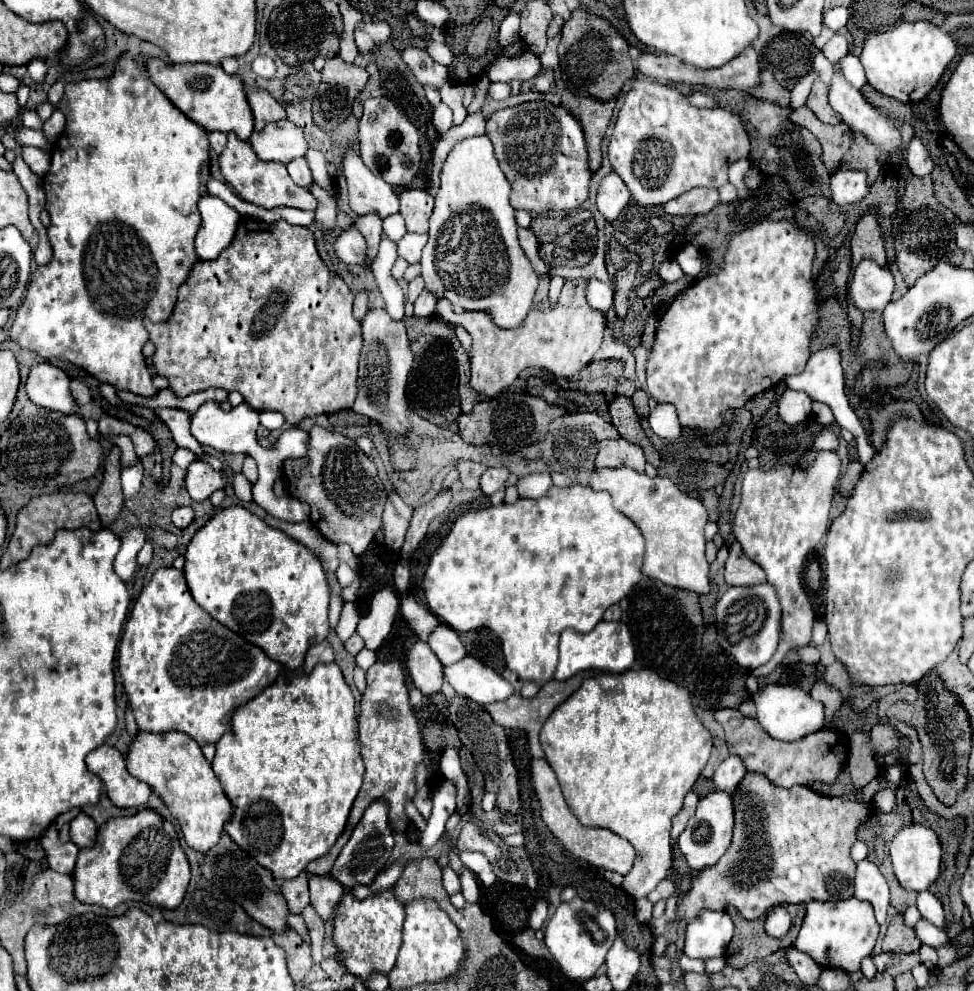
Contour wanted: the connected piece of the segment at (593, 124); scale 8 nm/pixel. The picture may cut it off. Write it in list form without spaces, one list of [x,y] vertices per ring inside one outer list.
[[[564,90],[560,104],[566,106],[566,110],[570,110],[582,122],[584,138],[586,138],[586,146],[588,146],[590,170],[596,172],[602,162],[600,142],[610,124],[610,116],[612,116],[616,100],[614,102],[598,102],[592,98],[578,98],[570,90]]]

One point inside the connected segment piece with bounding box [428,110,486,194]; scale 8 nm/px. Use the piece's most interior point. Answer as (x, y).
(475, 123)

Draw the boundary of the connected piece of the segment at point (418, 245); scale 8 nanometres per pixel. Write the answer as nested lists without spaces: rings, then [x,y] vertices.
[[[406,234],[398,242],[398,256],[404,258],[408,264],[420,262],[420,254],[426,242],[428,242],[428,234]]]

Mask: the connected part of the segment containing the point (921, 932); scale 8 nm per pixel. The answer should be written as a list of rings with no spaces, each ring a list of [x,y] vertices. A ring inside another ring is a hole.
[[[926,918],[918,920],[918,924],[914,926],[914,932],[916,936],[920,938],[922,944],[928,944],[928,946],[950,946],[950,938],[944,934],[944,930],[936,928],[932,922],[928,922]]]

